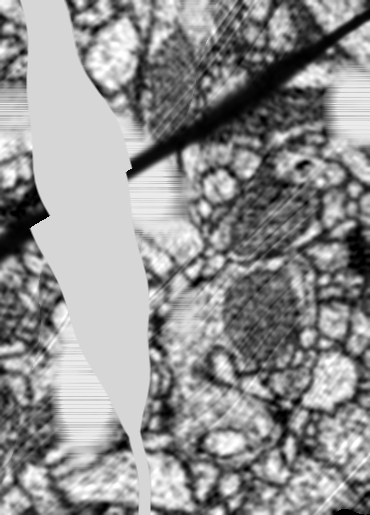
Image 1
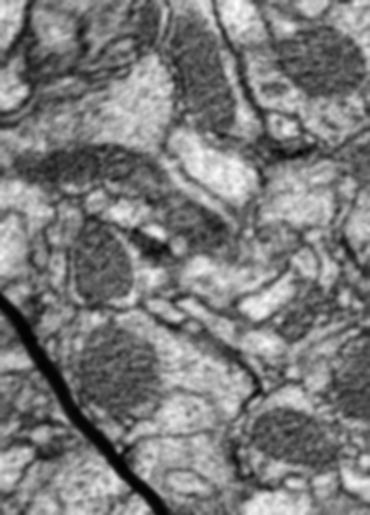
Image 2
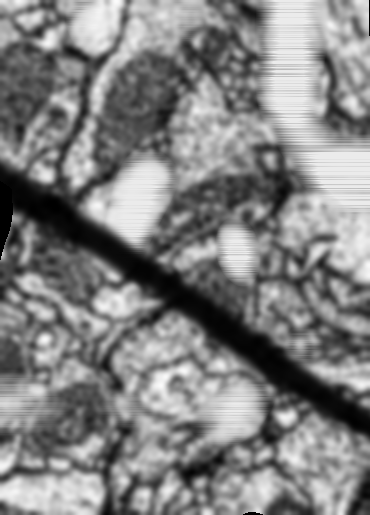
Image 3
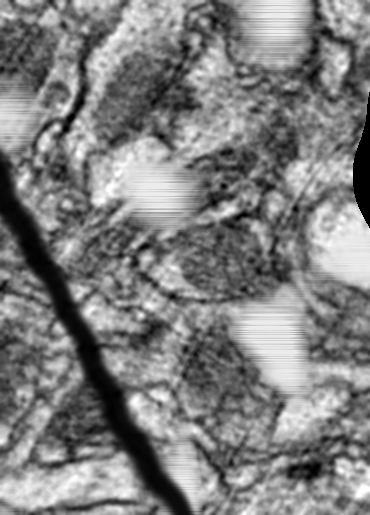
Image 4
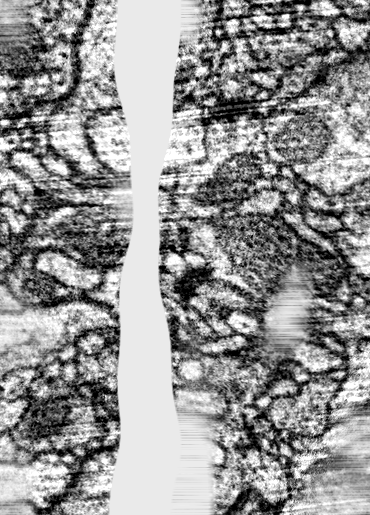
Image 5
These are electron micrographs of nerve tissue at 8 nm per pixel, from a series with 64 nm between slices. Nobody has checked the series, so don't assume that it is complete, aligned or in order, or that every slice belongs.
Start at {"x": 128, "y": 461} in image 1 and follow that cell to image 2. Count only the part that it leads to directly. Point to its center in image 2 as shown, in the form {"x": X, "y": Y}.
{"x": 269, "y": 514}

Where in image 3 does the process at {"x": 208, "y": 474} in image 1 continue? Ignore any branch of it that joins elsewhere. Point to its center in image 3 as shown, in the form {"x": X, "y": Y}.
{"x": 172, "y": 484}

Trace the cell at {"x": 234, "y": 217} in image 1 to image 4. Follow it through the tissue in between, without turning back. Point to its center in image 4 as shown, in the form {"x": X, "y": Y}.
{"x": 226, "y": 259}

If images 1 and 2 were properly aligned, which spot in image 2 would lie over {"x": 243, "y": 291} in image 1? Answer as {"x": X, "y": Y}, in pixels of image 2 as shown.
{"x": 130, "y": 342}

